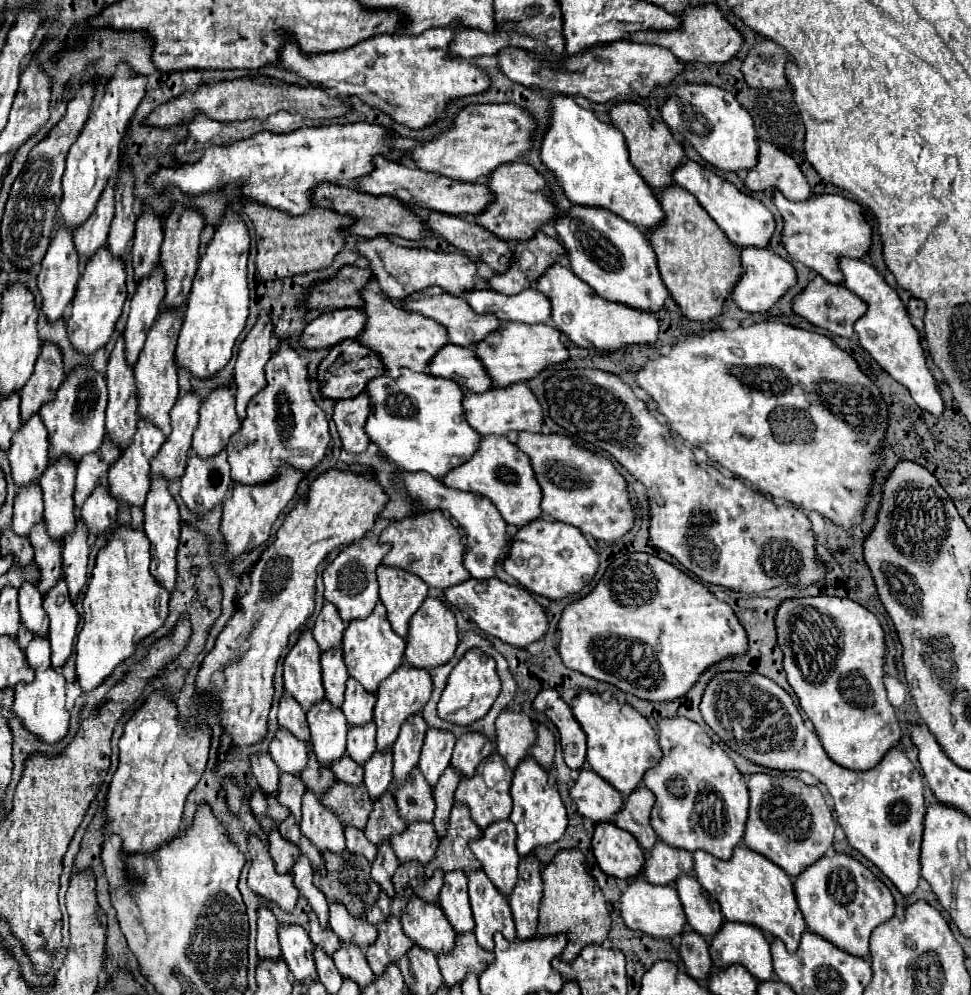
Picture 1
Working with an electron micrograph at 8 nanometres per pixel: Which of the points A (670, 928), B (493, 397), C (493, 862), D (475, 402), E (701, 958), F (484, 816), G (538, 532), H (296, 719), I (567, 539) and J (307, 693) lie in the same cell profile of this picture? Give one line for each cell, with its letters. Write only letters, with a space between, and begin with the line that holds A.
A
B D
C
E
F
G I
H
J

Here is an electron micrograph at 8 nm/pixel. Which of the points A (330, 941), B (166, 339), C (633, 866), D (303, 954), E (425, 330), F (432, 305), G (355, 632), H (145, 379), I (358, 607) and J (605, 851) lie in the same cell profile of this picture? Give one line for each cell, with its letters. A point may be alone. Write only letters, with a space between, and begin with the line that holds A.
A
B H
C J
D
E
F
G
I

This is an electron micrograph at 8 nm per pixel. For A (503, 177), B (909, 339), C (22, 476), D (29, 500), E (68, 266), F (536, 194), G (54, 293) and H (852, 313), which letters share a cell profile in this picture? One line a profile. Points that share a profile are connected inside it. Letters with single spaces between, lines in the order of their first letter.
A F
B
C
D
E G
H

